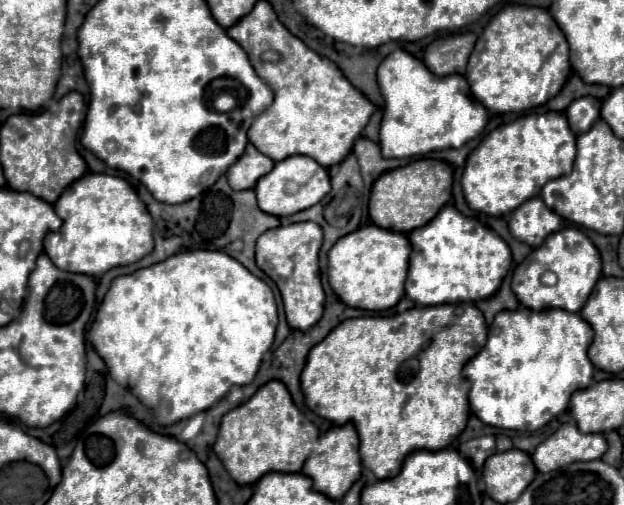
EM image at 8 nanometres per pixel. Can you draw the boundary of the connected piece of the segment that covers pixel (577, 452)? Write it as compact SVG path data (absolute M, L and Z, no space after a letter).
M574 423L562 425L554 435L540 443L532 461L540 473L550 473L576 461L594 461L606 453L606 439L598 433L580 433Z

